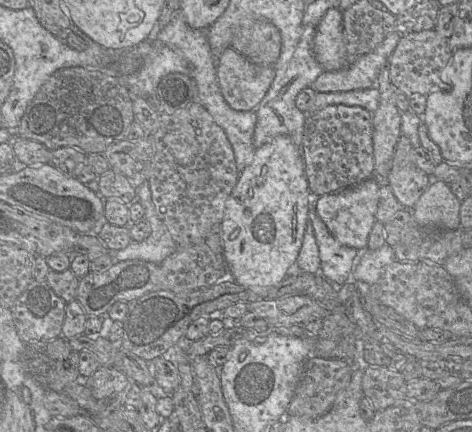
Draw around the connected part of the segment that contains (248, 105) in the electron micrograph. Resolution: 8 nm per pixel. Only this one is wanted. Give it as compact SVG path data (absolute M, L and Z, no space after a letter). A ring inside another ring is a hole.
M231 47L216 60L216 74L227 104L237 111L255 111L275 77L274 66L256 65Z

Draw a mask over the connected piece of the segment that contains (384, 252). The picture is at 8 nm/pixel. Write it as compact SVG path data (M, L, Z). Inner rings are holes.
M385 243L381 248L376 250L357 250L359 259L352 271L350 280L355 282L364 282L368 285L375 284L389 264L395 259L393 248Z

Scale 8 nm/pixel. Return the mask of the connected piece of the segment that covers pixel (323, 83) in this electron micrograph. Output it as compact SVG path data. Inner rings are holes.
M394 30L373 51L354 57L343 69L323 71L312 84L317 93L349 92L377 86L381 70L400 41L401 34Z

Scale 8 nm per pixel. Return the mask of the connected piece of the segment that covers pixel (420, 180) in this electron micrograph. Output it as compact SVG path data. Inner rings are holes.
M406 136L399 137L387 182L396 199L408 210L414 208L431 183L431 176L420 170L413 162L413 146Z

